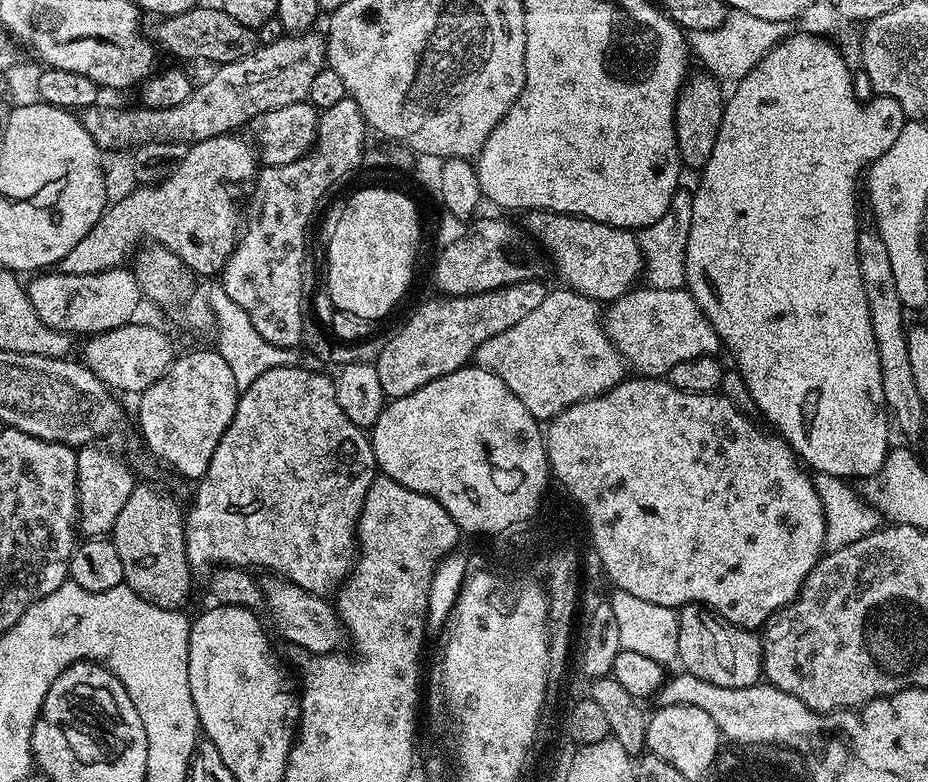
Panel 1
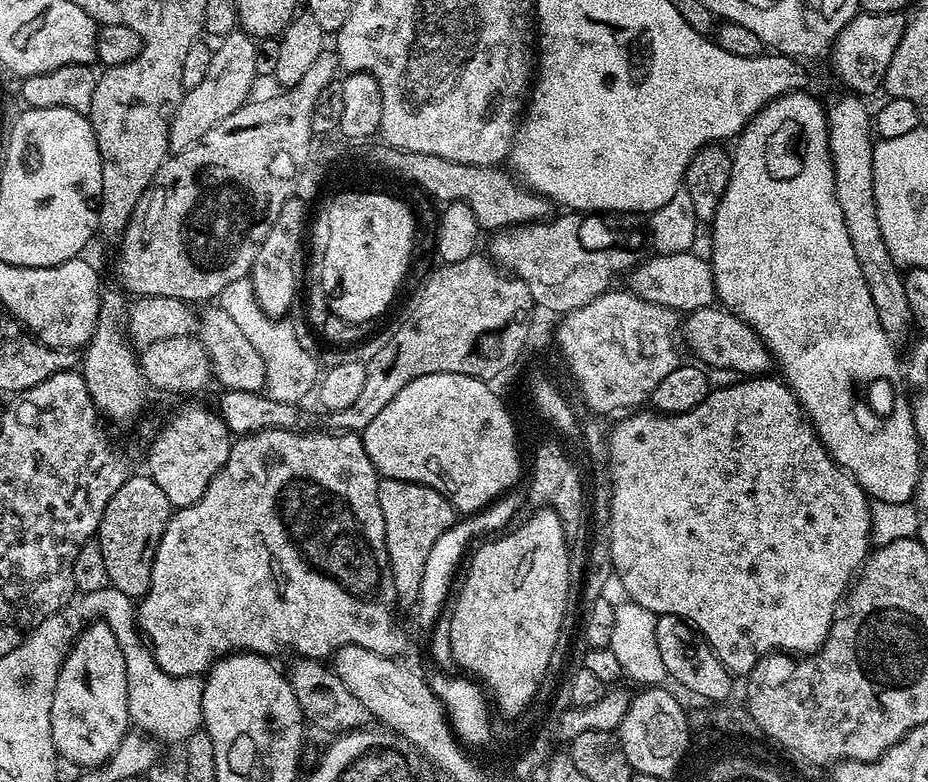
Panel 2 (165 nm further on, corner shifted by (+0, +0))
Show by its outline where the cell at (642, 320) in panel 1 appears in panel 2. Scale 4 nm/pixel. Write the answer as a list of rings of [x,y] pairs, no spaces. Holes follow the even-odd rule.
[[[720,306],[694,309],[687,313],[682,320],[682,340],[688,343],[689,350],[697,356],[693,357],[709,369],[725,368],[728,372],[741,372],[741,377],[755,378],[765,375],[769,371],[768,367],[771,369],[774,364],[764,339],[749,324]]]

